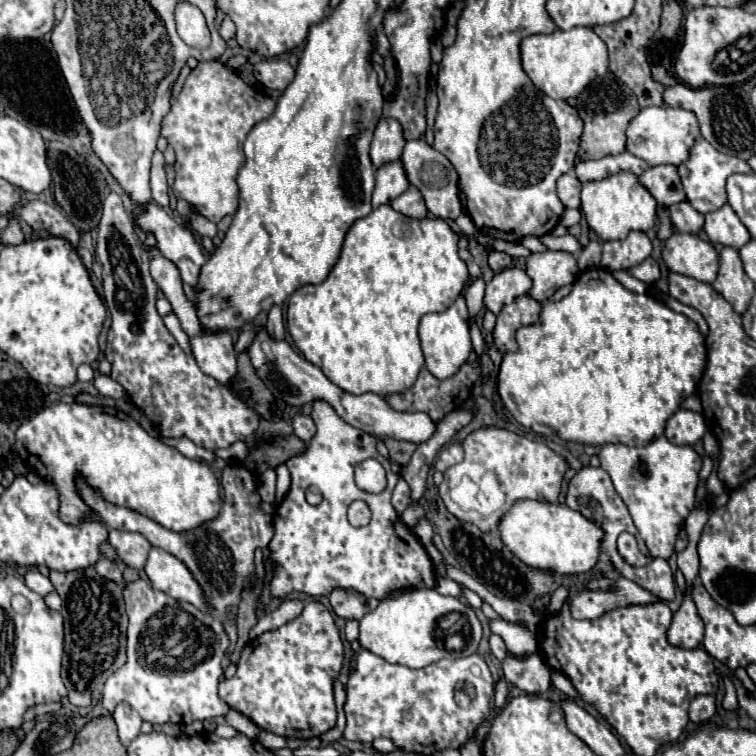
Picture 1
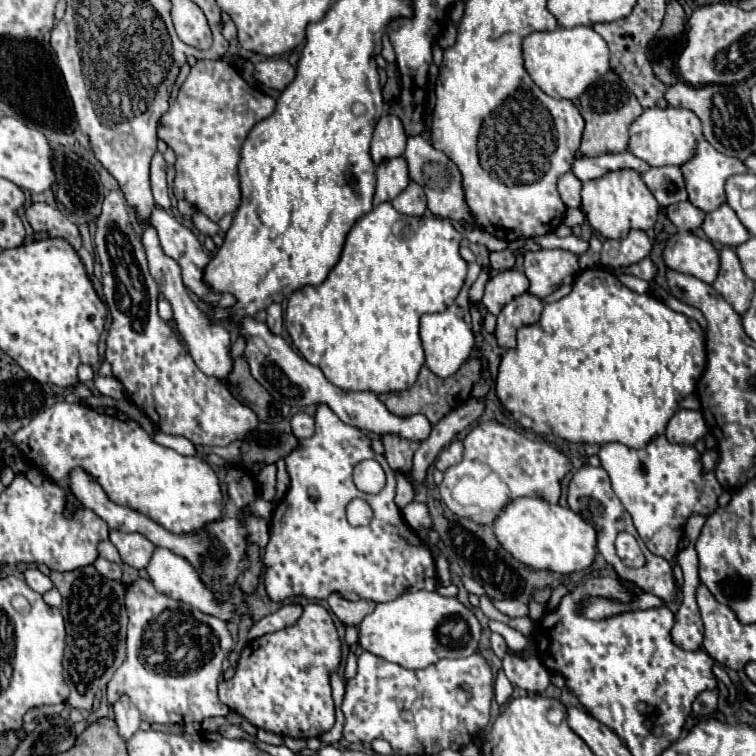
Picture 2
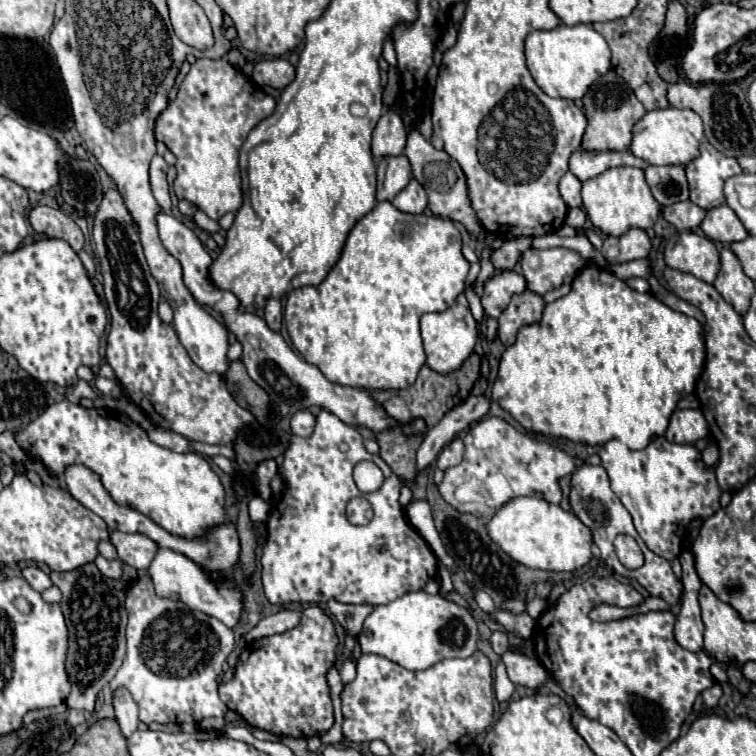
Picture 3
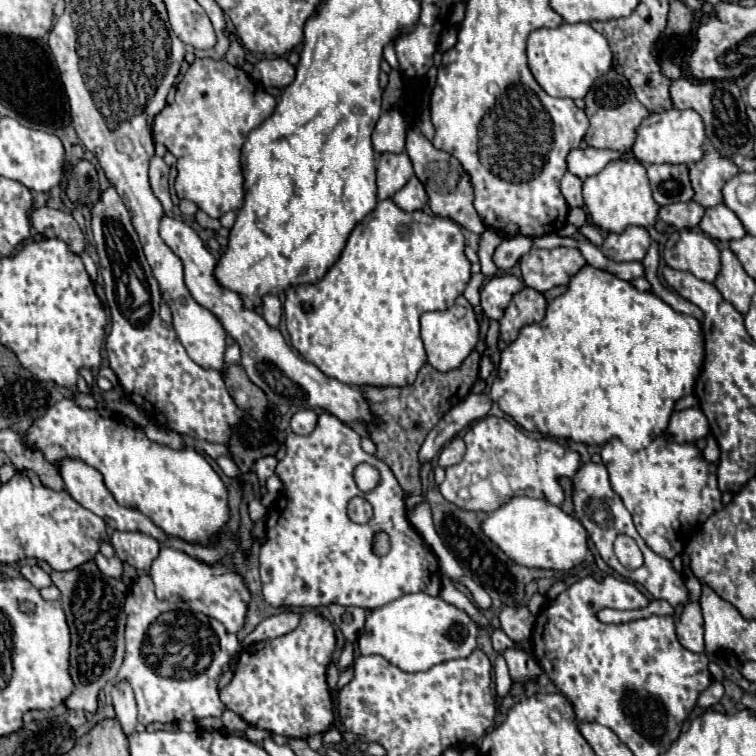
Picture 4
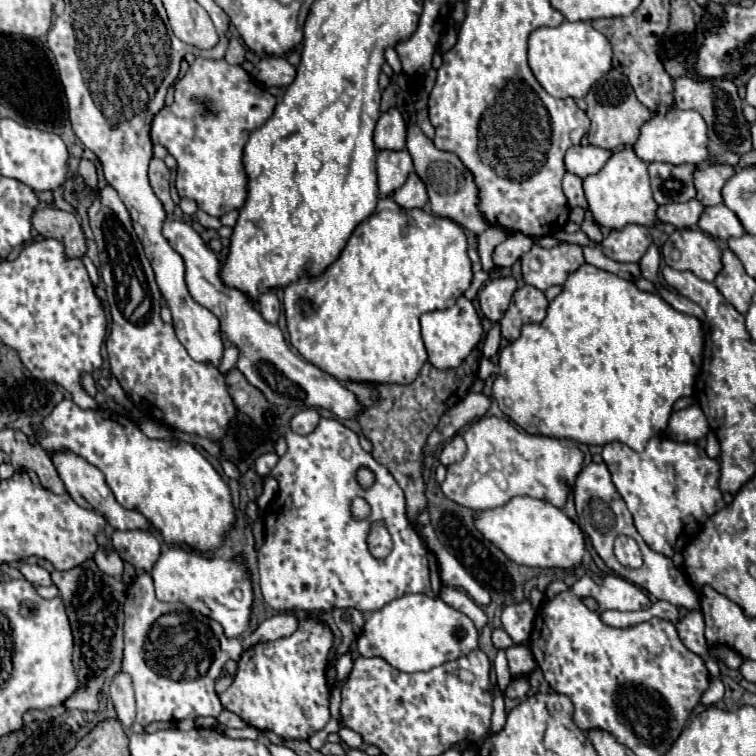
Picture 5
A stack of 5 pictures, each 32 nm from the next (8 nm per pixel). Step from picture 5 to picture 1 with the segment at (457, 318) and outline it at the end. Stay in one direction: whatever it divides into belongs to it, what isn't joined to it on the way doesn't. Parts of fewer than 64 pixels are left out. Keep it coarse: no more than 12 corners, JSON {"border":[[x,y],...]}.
{"border":[[464,294],[420,320],[426,368],[454,376],[472,352]]}

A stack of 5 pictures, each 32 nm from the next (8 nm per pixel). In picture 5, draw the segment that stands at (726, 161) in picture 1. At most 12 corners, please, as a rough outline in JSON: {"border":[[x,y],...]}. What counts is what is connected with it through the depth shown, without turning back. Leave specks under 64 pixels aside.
{"border":[[698,164],[694,174],[704,206],[722,202],[722,186],[732,166]]}

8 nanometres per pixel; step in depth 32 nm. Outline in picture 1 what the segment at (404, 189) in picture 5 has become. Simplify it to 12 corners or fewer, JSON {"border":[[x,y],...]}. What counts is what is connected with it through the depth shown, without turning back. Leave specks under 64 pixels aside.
{"border":[[408,188],[392,208],[404,216],[422,220],[426,204],[418,188]]}

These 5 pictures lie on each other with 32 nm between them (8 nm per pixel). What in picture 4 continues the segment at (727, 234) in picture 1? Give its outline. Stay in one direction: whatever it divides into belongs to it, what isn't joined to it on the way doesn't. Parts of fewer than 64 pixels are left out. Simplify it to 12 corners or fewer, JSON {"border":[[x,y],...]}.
{"border":[[726,204],[708,208],[700,230],[722,242],[746,236]]}

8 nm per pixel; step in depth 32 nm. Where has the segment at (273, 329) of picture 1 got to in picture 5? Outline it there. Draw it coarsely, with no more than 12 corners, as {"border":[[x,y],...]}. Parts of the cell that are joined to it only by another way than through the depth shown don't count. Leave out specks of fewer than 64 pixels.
{"border":[[274,290],[258,296],[260,314],[276,324],[280,300]]}

